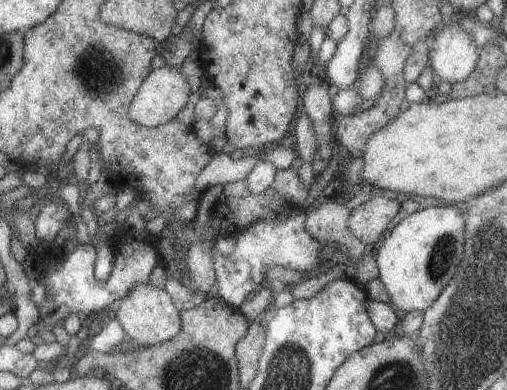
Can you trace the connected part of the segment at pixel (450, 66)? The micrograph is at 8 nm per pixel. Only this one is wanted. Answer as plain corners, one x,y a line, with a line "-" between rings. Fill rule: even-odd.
455,16
437,31
431,41
428,71
435,75
437,81
450,84
463,81
476,68
477,48

